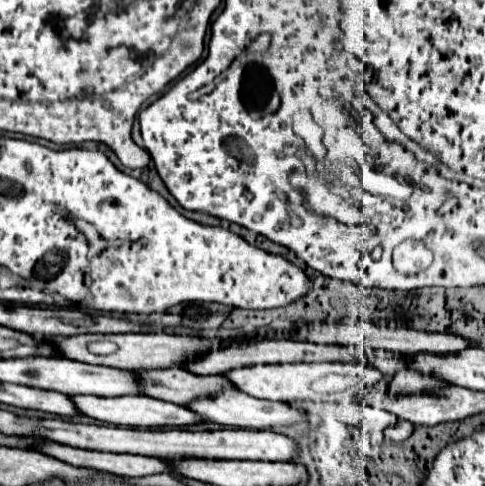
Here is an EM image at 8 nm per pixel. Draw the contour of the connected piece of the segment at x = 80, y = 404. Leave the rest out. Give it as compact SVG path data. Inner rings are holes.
M71 396L71 402L75 402L75 408L79 414L89 416L93 420L113 424L113 426L129 426L129 428L155 428L155 426L187 426L197 424L199 416L185 406L177 406L171 402L155 400L149 396L119 396L119 398L101 398L101 396Z

